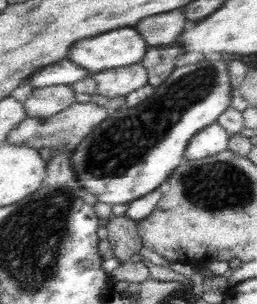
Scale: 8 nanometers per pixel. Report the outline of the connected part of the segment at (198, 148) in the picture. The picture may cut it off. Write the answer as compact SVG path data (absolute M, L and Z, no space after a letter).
M212 123L193 137L185 150L185 160L200 160L227 150L227 131Z

